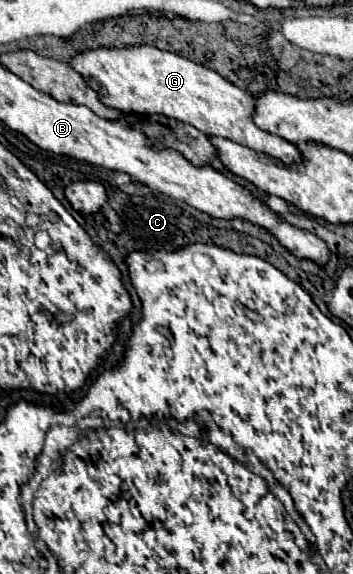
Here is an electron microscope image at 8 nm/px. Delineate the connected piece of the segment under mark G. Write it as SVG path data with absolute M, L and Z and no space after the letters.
M122 46L122 48L94 48L76 54L70 66L82 74L92 90L100 96L100 102L108 108L138 112L138 114L164 114L180 122L192 124L204 134L228 138L244 144L256 152L272 158L292 162L298 160L298 148L270 132L260 130L252 122L254 98L240 92L234 84L224 80L218 72L196 64L180 54L164 52L156 46Z

